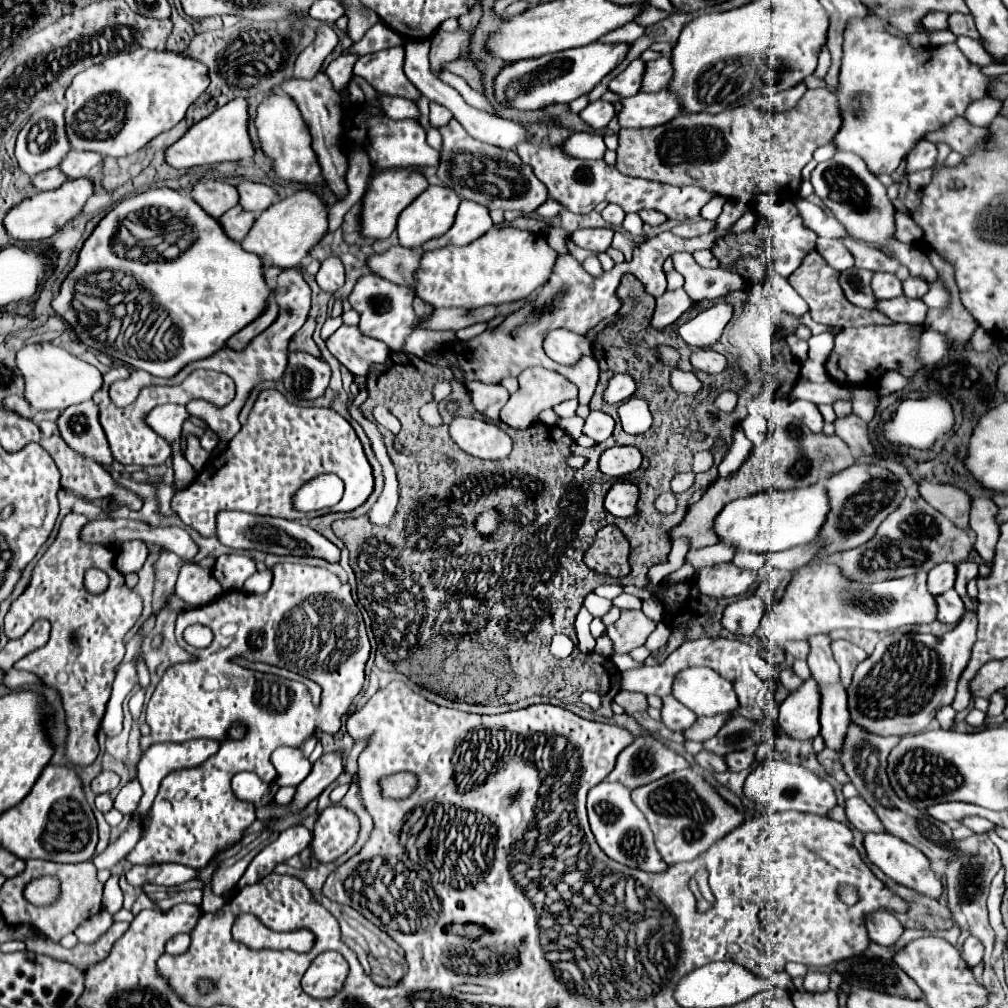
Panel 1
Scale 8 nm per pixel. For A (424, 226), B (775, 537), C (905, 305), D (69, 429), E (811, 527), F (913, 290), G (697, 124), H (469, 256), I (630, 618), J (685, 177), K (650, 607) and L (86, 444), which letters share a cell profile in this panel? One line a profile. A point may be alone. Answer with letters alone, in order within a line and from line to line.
A
B E
C
D L
F
G J
H
I
K

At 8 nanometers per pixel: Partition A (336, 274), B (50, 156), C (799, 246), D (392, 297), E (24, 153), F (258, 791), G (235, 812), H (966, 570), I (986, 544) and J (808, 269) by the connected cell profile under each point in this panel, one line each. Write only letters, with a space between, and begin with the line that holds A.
A
B E
C
D
F
G
H
I
J

